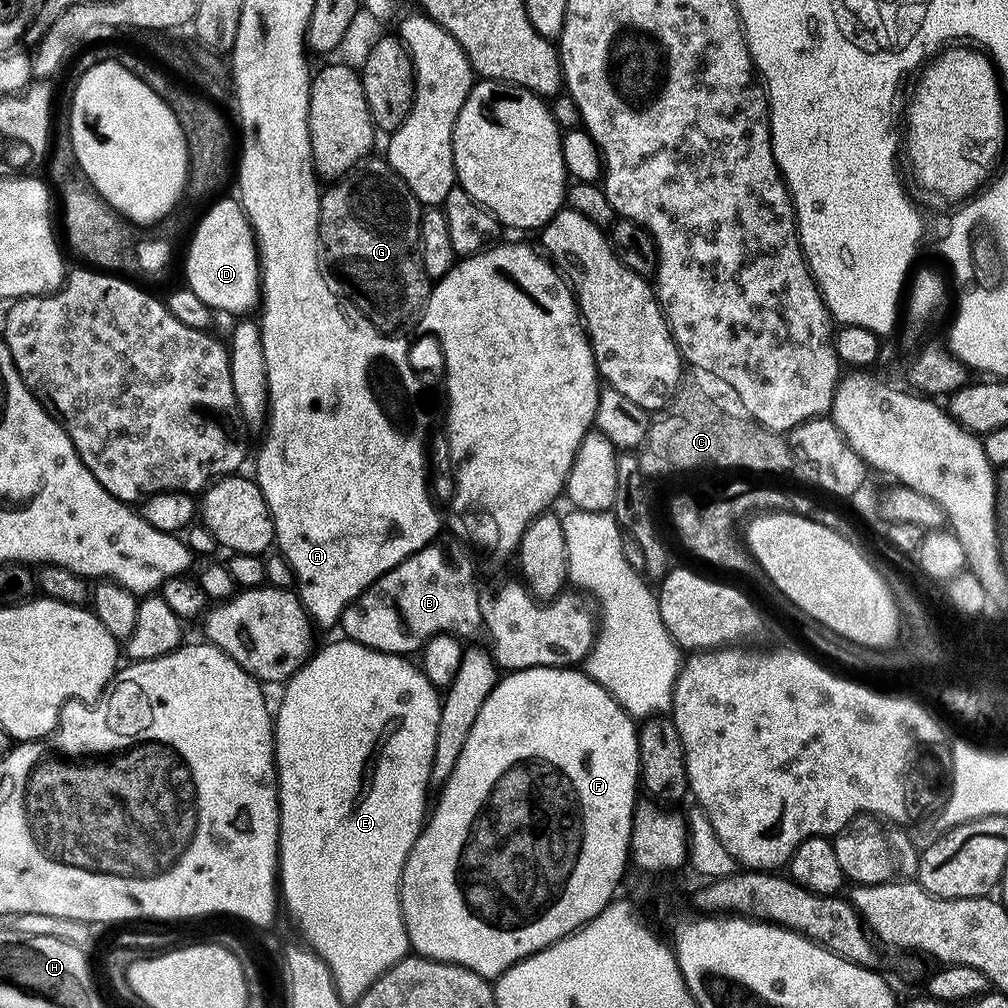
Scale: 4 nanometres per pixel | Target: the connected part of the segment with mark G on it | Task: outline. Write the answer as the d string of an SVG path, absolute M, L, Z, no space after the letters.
M368 158L359 165L364 176L341 176L323 189L320 198L320 238L318 255L321 269L333 272L348 283L356 304L368 315L367 323L381 330L396 330L399 324L415 317L428 300L430 278L420 257L420 214L422 205L405 185L402 177L393 172L387 159Z

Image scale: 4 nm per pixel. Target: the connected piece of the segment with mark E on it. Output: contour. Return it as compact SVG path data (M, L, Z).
M347 638L339 639L333 644L326 645L321 652L319 649L309 656L308 661L286 681L282 688L284 697L280 700L280 709L275 709L274 712L276 779L280 794L278 888L282 893L283 905L285 902L297 930L304 935L303 943L316 952L322 958L322 962L326 962L341 1000L345 1005L352 1006L371 984L376 983L383 972L393 968L410 952L400 909L400 879L406 858L420 836L421 827L426 820L424 791L430 788L432 779L434 738L438 738L442 696L421 669L415 663L411 664L411 659L391 656L389 652L375 652Z

